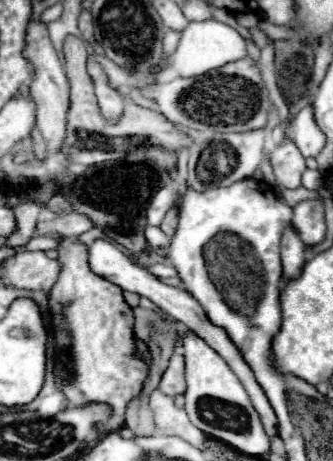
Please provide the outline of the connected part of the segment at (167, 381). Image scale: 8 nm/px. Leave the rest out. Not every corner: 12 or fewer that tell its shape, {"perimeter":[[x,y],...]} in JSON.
{"perimeter":[[170,357],[158,389],[170,397],[186,391],[184,357]]}

